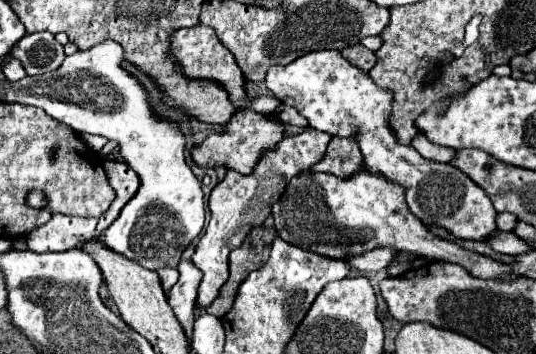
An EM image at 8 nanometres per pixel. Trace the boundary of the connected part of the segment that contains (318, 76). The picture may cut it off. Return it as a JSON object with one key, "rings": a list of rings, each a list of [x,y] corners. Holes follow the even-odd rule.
{"rings":[[[324,49],[298,57],[290,65],[274,65],[268,69],[266,87],[284,103],[304,115],[310,127],[330,133],[332,137],[356,137],[364,157],[364,165],[372,173],[380,173],[406,189],[410,211],[426,225],[448,229],[460,239],[486,241],[496,231],[496,211],[488,195],[470,181],[462,171],[448,163],[424,159],[414,147],[396,141],[388,125],[392,111],[392,91],[378,87],[368,73],[348,63],[340,51]],[[418,167],[432,167],[430,173]]]}

